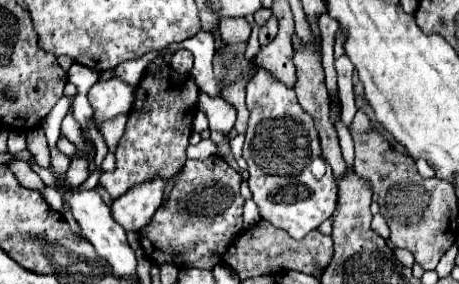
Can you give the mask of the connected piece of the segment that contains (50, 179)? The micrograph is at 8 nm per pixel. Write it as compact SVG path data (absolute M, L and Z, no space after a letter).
M30 160L30 166L32 166L32 168L34 168L36 172L38 172L38 176L40 176L40 178L46 185L50 185L54 187L61 194L61 196L63 196L63 193L62 193L63 191L57 188L56 178L50 169L38 168L34 160Z

